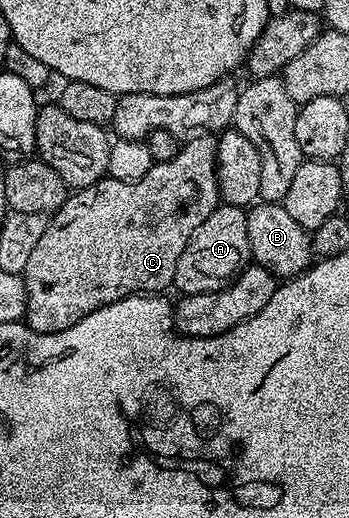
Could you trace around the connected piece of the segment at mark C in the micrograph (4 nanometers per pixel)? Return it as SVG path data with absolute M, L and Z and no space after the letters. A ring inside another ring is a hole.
M213 134L208 135L196 135L190 138L187 138L185 142L181 144L179 152L176 153L171 160L164 161L163 163L155 162L154 167L152 169L148 169L148 173L144 173L144 177L140 177L140 181L136 181L135 183L129 183L128 181L116 181L115 179L111 179L109 177L103 177L101 179L97 179L92 185L88 185L87 187L77 188L65 201L62 207L59 207L57 211L53 212L50 215L50 224L48 225L48 229L44 229L44 237L40 237L40 242L36 245L36 249L32 249L32 257L28 257L28 265L26 266L24 272L24 278L26 280L26 313L24 316L24 322L27 327L31 327L34 331L40 332L60 332L64 329L68 329L72 325L79 323L84 317L88 317L88 313L92 313L96 309L100 309L104 305L112 305L116 301L120 301L121 299L126 299L130 295L136 295L139 293L162 293L169 288L171 284L174 282L174 278L176 277L176 261L180 261L180 253L184 253L184 245L188 245L188 241L193 237L196 233L196 229L200 225L204 225L204 221L208 221L208 213L212 213L216 210L220 205L220 196L218 193L218 145Z

